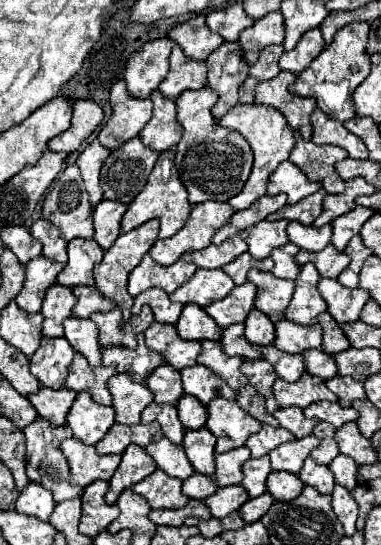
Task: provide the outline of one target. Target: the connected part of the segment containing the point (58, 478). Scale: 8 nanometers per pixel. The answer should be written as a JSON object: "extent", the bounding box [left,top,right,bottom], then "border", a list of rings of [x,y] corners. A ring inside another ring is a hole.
{"extent":[23,417,83,503],"border":[[[41,417],[37,421],[33,421],[31,425],[27,425],[23,429],[25,433],[25,451],[27,451],[27,477],[29,481],[35,481],[39,485],[43,485],[45,489],[49,489],[55,497],[57,503],[67,501],[71,497],[79,497],[83,493],[81,487],[71,485],[69,483],[69,467],[67,467],[67,459],[63,457],[59,443],[67,437],[71,437],[71,429],[67,425],[51,425],[49,421],[43,421]]]}

